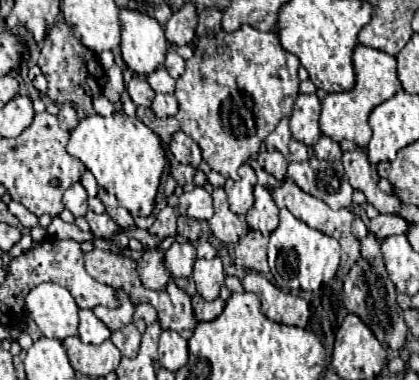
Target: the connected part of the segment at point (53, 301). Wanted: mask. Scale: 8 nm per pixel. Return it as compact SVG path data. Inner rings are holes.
M41 283L25 297L27 317L31 317L49 339L63 341L69 335L77 335L77 311L79 307L71 293L57 283Z

